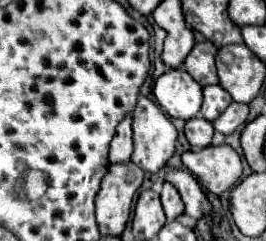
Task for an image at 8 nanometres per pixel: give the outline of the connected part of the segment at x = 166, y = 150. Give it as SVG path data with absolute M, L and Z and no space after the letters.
M146 97L138 99L132 115L134 129L134 153L132 163L142 171L158 173L176 149L176 127L160 111L156 103Z

